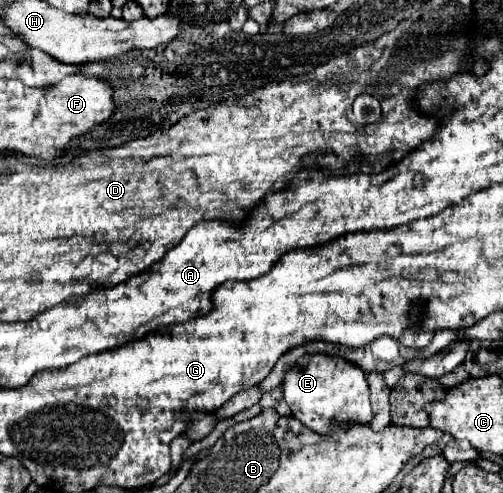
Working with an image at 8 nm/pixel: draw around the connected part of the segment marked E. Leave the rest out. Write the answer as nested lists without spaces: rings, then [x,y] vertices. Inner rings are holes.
[[[314,353],[304,355],[296,361],[296,365],[284,377],[284,401],[288,403],[292,415],[316,433],[328,433],[330,421],[338,423],[370,423],[374,413],[370,407],[370,389],[366,381],[366,373],[338,355]]]

